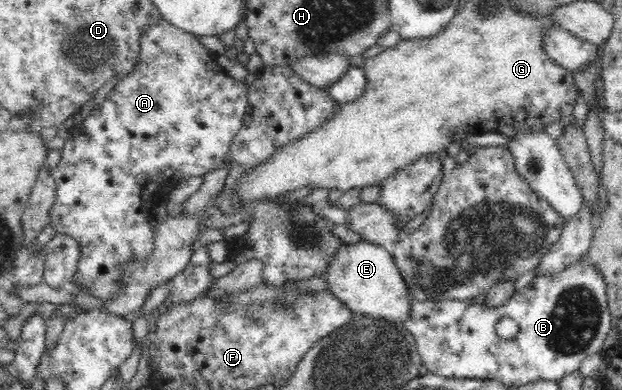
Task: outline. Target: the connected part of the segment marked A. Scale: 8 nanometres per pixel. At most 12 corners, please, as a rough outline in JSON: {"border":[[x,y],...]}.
{"border":[[162,19],[64,142],[48,221],[109,303],[249,85]]}

